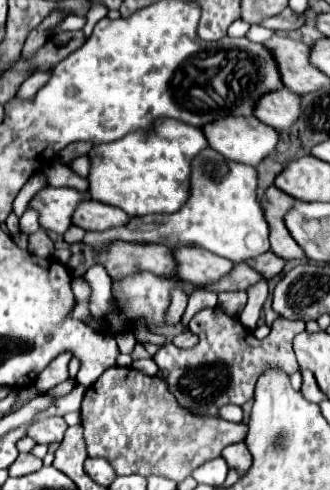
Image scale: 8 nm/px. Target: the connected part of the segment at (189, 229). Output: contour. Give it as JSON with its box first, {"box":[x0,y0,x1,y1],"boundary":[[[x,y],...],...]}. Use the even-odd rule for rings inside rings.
{"box":[85,147,269,263],"boundary":[[[211,147],[199,151],[191,161],[191,183],[189,199],[185,205],[169,215],[143,215],[131,217],[129,223],[111,227],[107,231],[87,231],[85,243],[93,247],[109,245],[113,239],[137,241],[137,243],[163,243],[169,249],[179,245],[195,245],[207,249],[233,263],[247,261],[269,249],[269,227],[263,209],[257,201],[257,175],[253,167],[233,163]]]}

